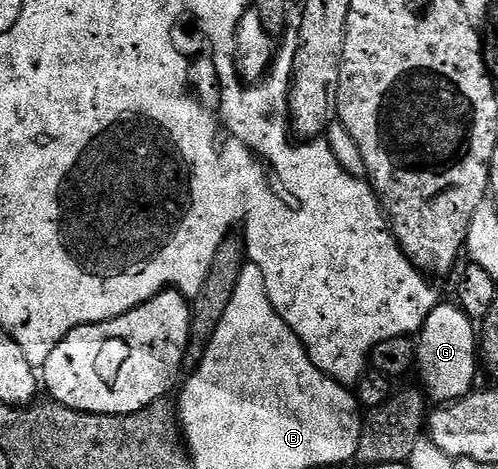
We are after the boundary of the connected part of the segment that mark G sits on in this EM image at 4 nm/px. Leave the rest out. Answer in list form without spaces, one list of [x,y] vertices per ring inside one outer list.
[[[439,304],[422,326],[416,338],[416,370],[422,373],[421,389],[434,404],[449,404],[475,389],[476,326],[457,304]]]

